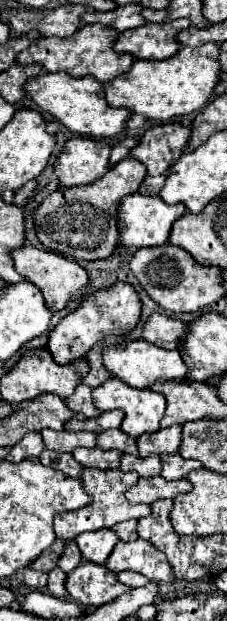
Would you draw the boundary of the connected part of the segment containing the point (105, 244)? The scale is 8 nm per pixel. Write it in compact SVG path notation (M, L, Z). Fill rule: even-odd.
M125 157L95 183L81 187L59 187L51 195L47 195L33 213L35 233L39 241L47 249L63 257L71 257L75 261L107 259L119 243L119 231L115 219L117 203L121 197L135 193L143 177L145 177L143 165L133 157Z

